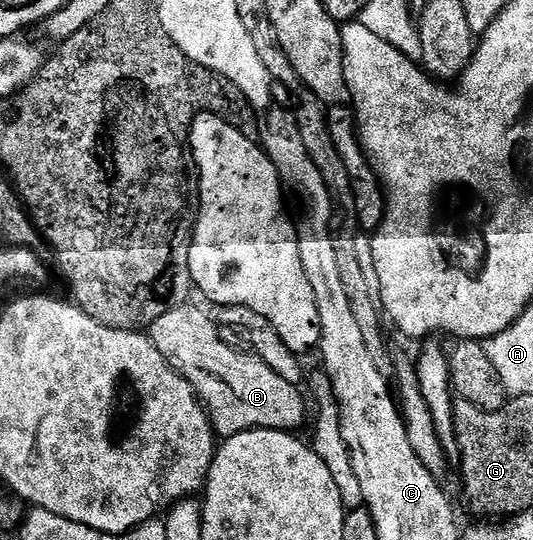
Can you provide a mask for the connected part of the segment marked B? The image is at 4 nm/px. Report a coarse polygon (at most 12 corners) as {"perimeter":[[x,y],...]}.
{"perimeter":[[187,303],[148,326],[225,439],[298,431],[302,389]]}

